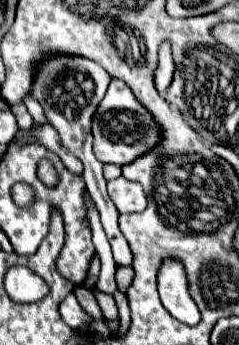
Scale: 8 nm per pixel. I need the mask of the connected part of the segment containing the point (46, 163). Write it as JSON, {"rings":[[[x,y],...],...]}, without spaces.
{"rings":[[[49,159],[39,161],[37,175],[39,175],[39,179],[43,181],[43,185],[47,185],[47,187],[55,187],[55,185],[59,183],[59,173],[55,171],[55,167],[53,167],[53,163],[51,163]]]}

